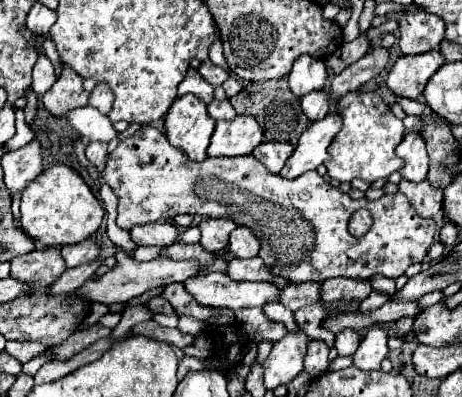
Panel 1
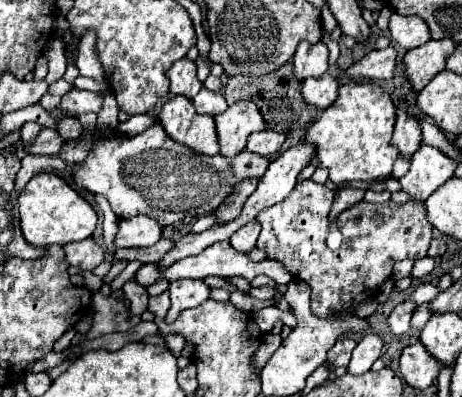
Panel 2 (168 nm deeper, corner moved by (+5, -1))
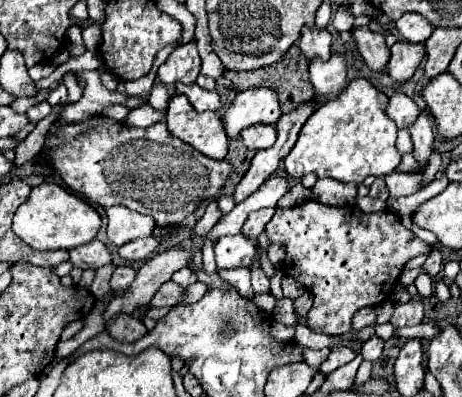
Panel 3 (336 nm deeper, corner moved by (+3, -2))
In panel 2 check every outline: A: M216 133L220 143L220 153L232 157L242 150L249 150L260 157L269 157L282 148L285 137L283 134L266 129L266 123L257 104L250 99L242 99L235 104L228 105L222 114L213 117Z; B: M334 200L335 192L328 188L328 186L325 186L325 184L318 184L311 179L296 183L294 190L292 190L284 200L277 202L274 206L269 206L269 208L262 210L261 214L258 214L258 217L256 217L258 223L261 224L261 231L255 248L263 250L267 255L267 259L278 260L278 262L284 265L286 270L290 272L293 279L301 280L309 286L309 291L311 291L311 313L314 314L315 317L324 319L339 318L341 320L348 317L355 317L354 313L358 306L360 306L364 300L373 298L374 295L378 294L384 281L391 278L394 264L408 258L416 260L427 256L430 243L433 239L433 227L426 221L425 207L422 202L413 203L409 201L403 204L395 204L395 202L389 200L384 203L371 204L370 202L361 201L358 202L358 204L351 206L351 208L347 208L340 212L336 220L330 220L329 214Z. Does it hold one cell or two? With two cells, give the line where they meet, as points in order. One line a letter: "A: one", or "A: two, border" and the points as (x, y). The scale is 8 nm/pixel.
A: two, border (265, 129), (254, 131), (247, 138), (245, 148)
B: one

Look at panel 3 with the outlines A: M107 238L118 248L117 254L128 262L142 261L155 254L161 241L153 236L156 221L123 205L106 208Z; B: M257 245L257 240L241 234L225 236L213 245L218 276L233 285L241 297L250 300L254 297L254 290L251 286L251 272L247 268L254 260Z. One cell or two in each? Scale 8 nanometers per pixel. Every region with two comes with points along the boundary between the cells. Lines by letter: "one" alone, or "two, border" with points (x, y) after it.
A: two, border (152, 236), (130, 240), (118, 248)
B: two, border (246, 268), (232, 268), (218, 270)

